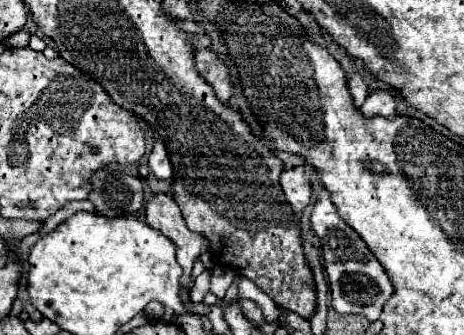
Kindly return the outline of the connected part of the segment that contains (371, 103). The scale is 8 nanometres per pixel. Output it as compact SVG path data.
M379 91L379 93L371 93L367 97L367 101L361 107L361 113L365 117L389 117L395 113L395 99L391 93L387 91Z

